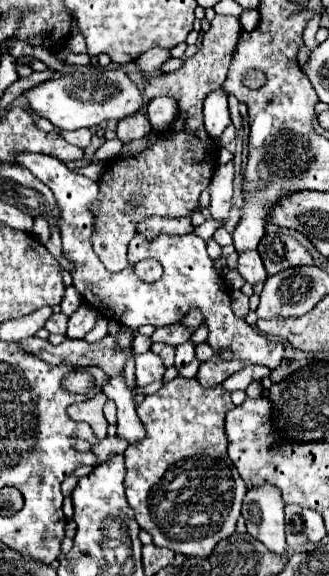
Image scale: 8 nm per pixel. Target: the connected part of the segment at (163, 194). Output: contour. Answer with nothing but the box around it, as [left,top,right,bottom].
[90,16,242,272]

